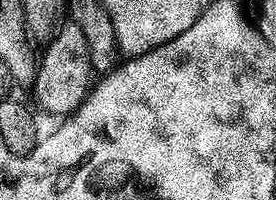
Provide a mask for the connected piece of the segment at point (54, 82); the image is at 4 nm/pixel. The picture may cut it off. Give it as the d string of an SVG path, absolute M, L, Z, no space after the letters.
M66 21L50 39L48 46L37 60L33 89L39 104L47 112L69 116L83 104L91 82L91 52L88 49L88 40L81 30L78 21Z

